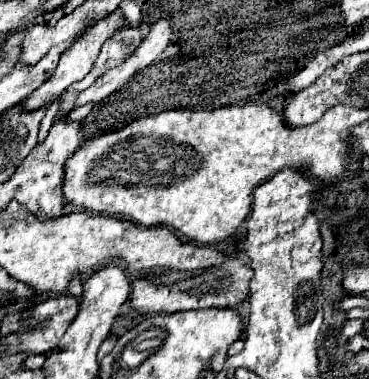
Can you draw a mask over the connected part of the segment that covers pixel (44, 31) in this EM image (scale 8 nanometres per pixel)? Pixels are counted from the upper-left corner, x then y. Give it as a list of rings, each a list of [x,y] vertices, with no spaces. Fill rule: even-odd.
[[[44,24],[30,26],[30,30],[26,30],[22,64],[34,64],[34,62],[38,62],[50,50],[50,46],[52,46],[50,34],[52,34],[50,28],[44,26]]]

